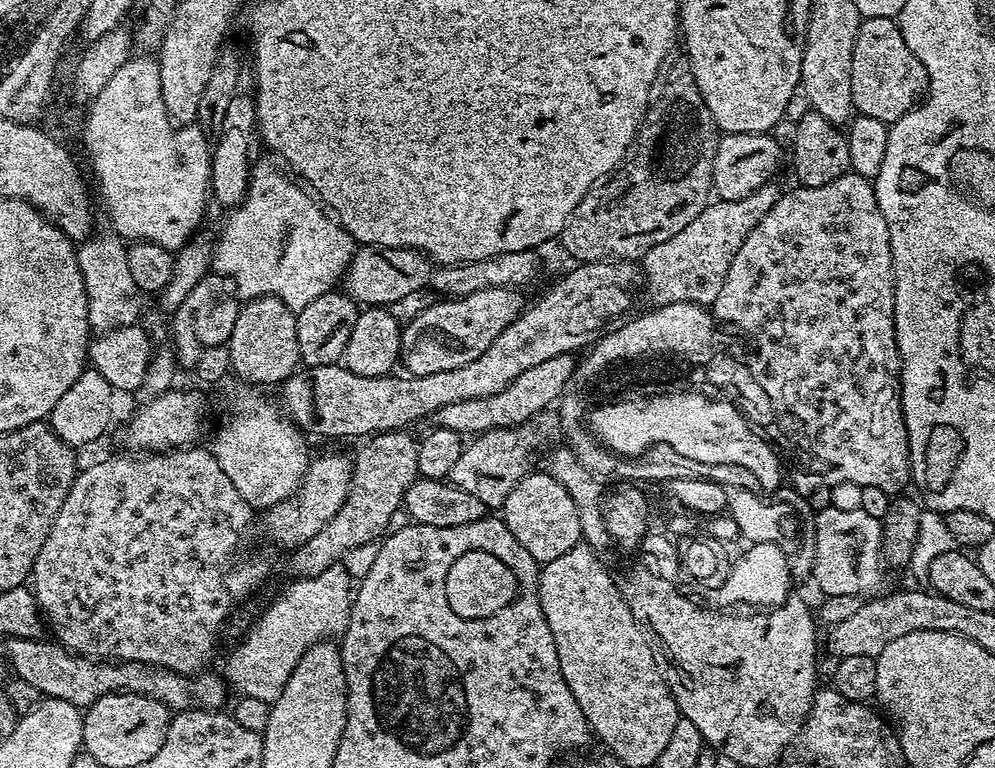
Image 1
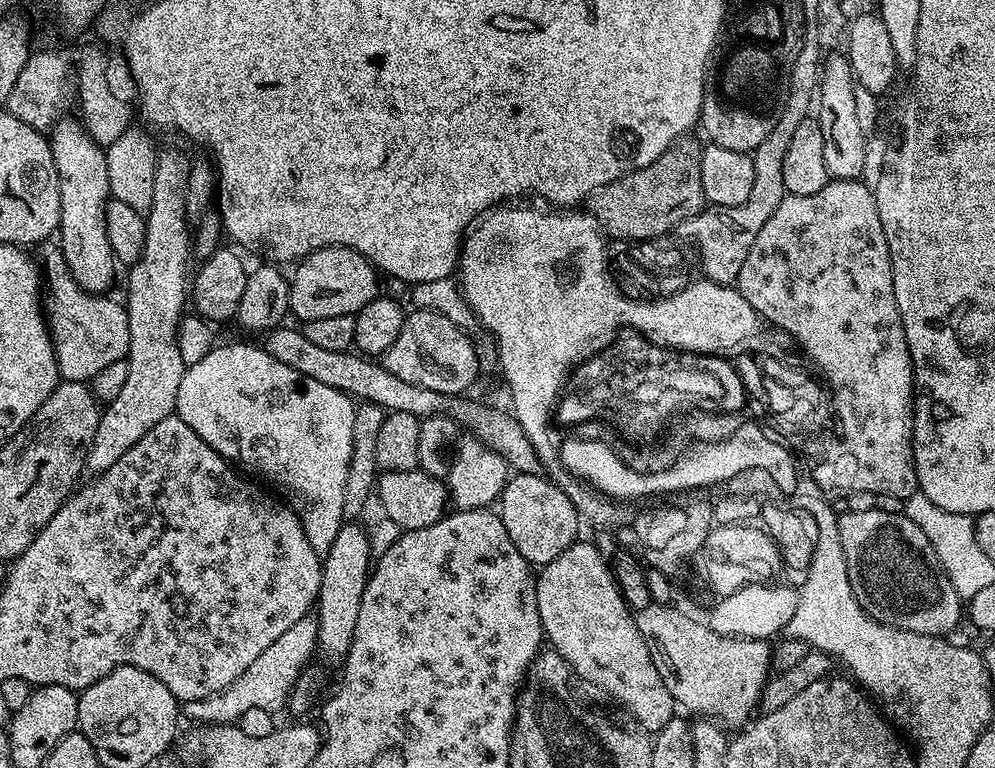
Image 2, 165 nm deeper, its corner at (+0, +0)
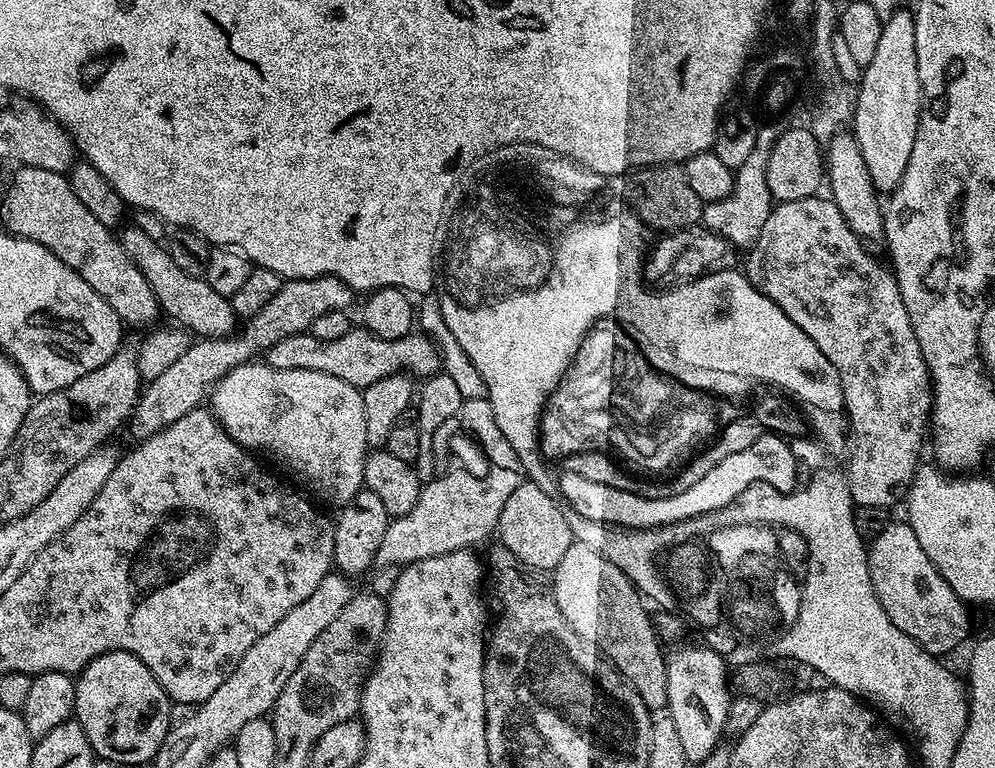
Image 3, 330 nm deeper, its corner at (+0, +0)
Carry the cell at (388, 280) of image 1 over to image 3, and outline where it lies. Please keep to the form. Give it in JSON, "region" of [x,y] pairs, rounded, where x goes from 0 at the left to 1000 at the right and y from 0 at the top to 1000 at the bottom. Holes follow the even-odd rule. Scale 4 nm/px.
{"region":[[[335,359],[285,365],[279,383],[275,383],[275,388],[271,388],[271,393],[267,393],[267,398],[263,398],[259,409],[248,413],[243,426],[232,438],[210,443],[201,440],[190,447],[183,466],[179,466],[170,479],[163,482],[159,492],[148,496],[131,543],[134,565],[137,570],[154,568],[177,549],[179,544],[191,539],[206,525],[207,517],[217,504],[218,497],[231,482],[235,482],[241,474],[256,470],[260,458],[262,462],[271,451],[275,451],[275,445],[283,445],[283,440],[311,431],[320,409],[332,409],[332,404],[344,406],[353,402],[354,389],[354,375]]]}

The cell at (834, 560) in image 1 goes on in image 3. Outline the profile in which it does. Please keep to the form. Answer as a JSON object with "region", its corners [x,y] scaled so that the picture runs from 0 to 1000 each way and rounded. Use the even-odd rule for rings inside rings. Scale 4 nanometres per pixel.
{"region":[[[911,680],[892,682],[871,710],[872,741],[878,773],[890,794],[890,805],[915,826],[936,854],[949,857],[956,844],[961,844],[973,828],[977,818],[974,788],[959,768],[955,768],[951,753],[943,747],[939,732],[931,727],[931,719],[923,707],[919,690]]]}

